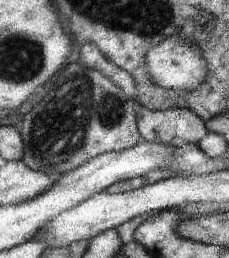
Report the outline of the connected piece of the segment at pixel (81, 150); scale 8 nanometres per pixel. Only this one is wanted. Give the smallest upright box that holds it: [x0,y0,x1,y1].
[21,60,143,177]

